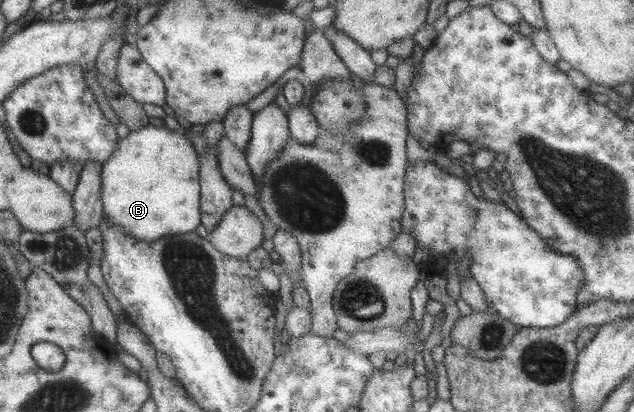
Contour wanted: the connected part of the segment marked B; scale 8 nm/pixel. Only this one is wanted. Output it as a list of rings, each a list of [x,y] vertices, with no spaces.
[[[149,123],[139,127],[139,129],[129,130],[129,133],[124,138],[117,141],[117,147],[109,155],[109,159],[101,164],[101,205],[103,207],[103,215],[107,217],[107,221],[111,223],[110,225],[120,228],[120,231],[125,236],[135,237],[137,241],[151,243],[151,241],[155,241],[159,237],[194,232],[195,228],[200,225],[199,157],[189,143],[187,136],[181,135],[166,126],[158,128]]]

